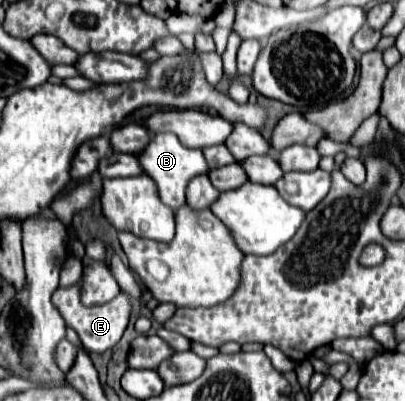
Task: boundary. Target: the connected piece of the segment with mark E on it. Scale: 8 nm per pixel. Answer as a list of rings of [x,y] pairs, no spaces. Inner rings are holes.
[[[79,282],[73,286],[67,286],[67,288],[57,288],[53,292],[53,304],[57,306],[61,316],[65,318],[67,326],[71,326],[79,334],[85,350],[97,352],[97,354],[111,350],[121,340],[121,336],[129,324],[129,316],[131,316],[131,300],[123,292],[119,292],[119,296],[115,296],[111,302],[107,302],[103,306],[81,304],[81,284]]]

